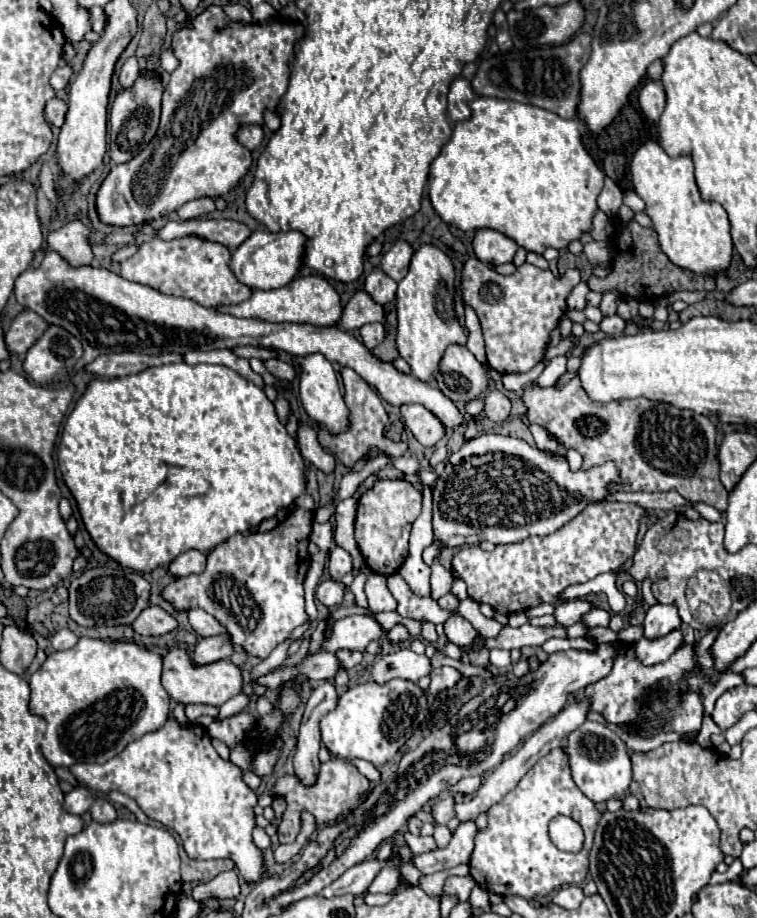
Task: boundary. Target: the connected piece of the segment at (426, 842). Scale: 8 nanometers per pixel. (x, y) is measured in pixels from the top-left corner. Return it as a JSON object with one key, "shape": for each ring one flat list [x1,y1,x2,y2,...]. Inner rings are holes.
{"shape":[[408,832,408,834,404,834,404,838,406,838,406,844,410,846,410,850,412,850,414,854,420,854,420,852,438,848,434,836,412,836,412,834]]}

